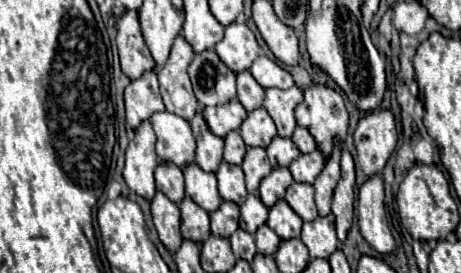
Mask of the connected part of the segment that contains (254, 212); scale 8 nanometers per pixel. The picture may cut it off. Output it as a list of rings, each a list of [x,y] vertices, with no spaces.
[[[248,194],[246,200],[240,204],[240,228],[254,234],[258,226],[266,224],[268,208],[262,204],[262,200],[254,194]]]

